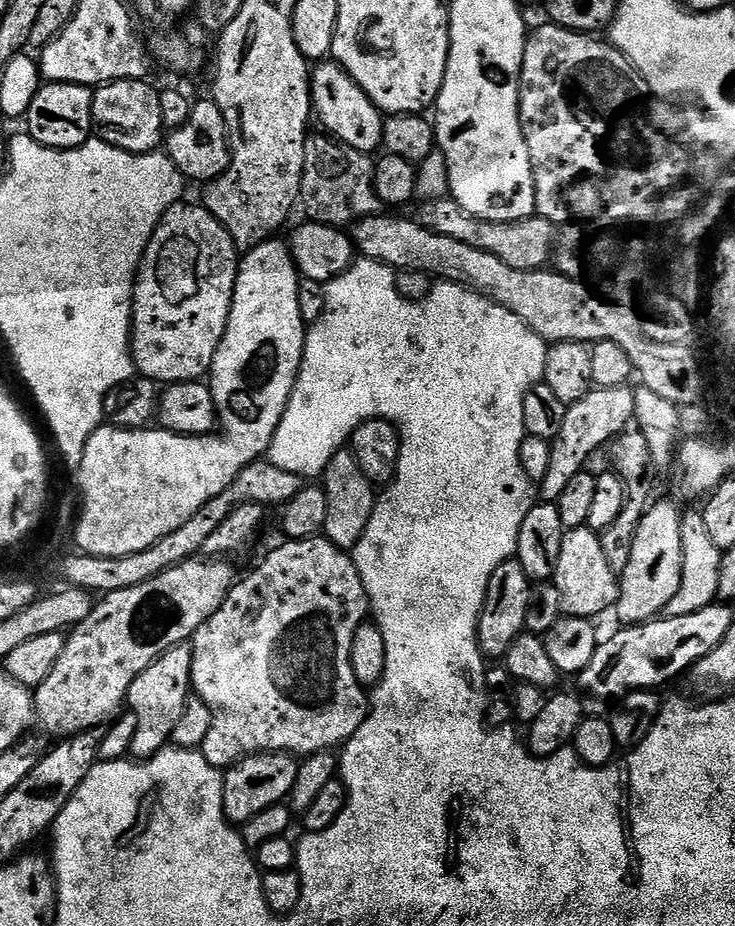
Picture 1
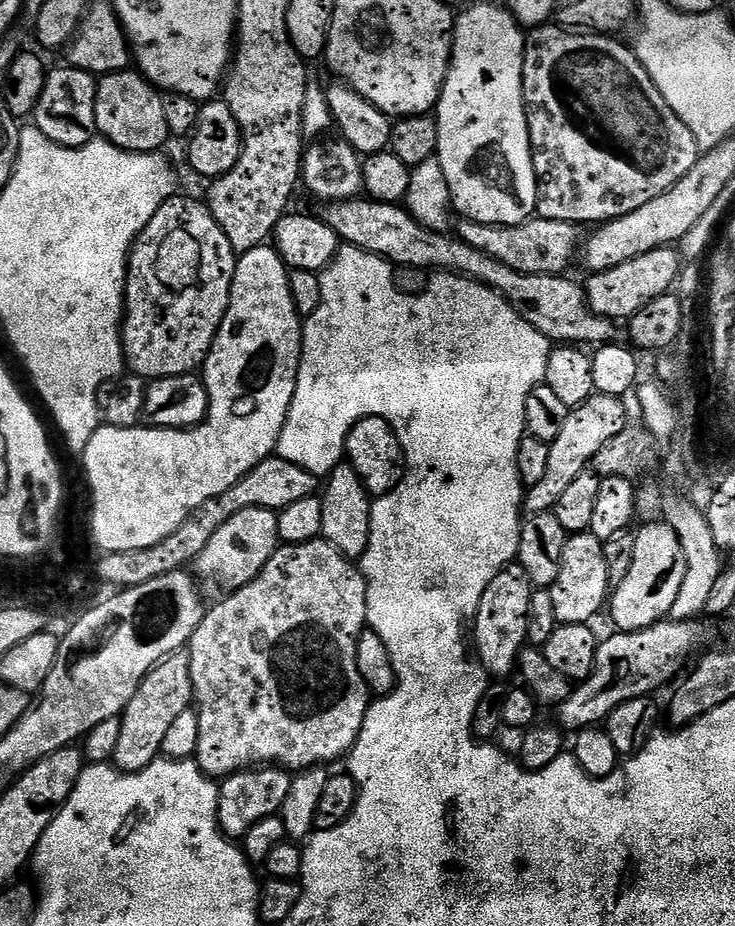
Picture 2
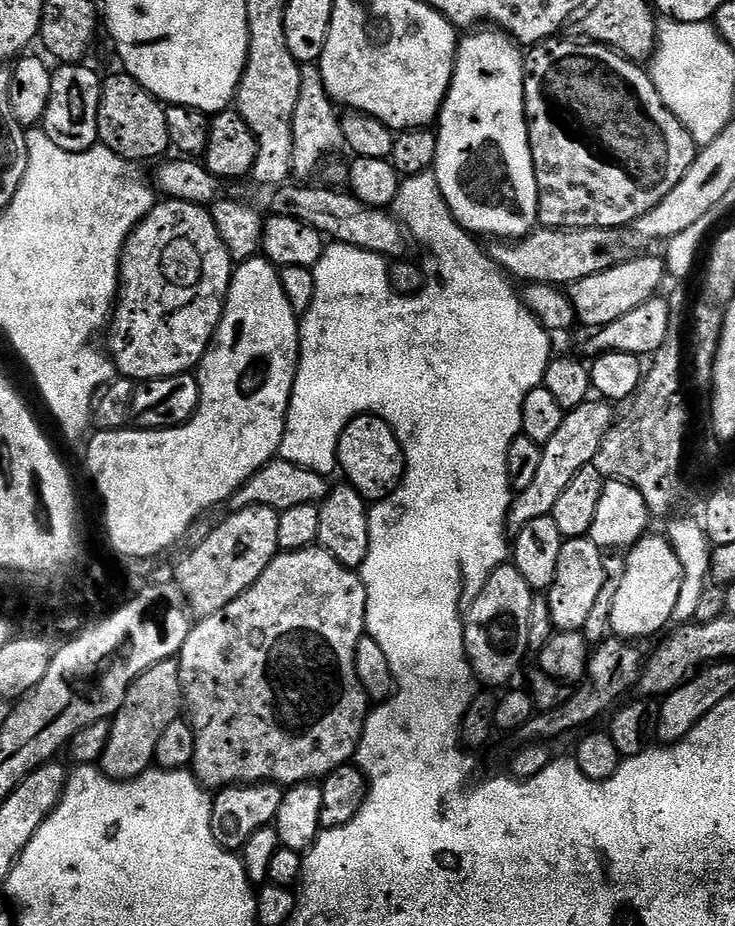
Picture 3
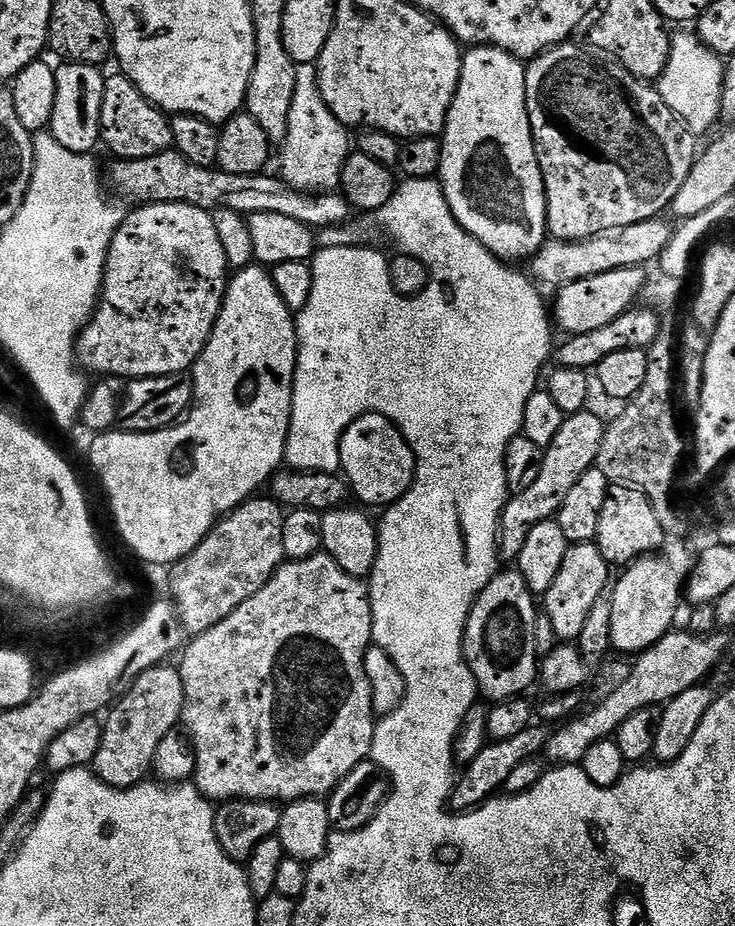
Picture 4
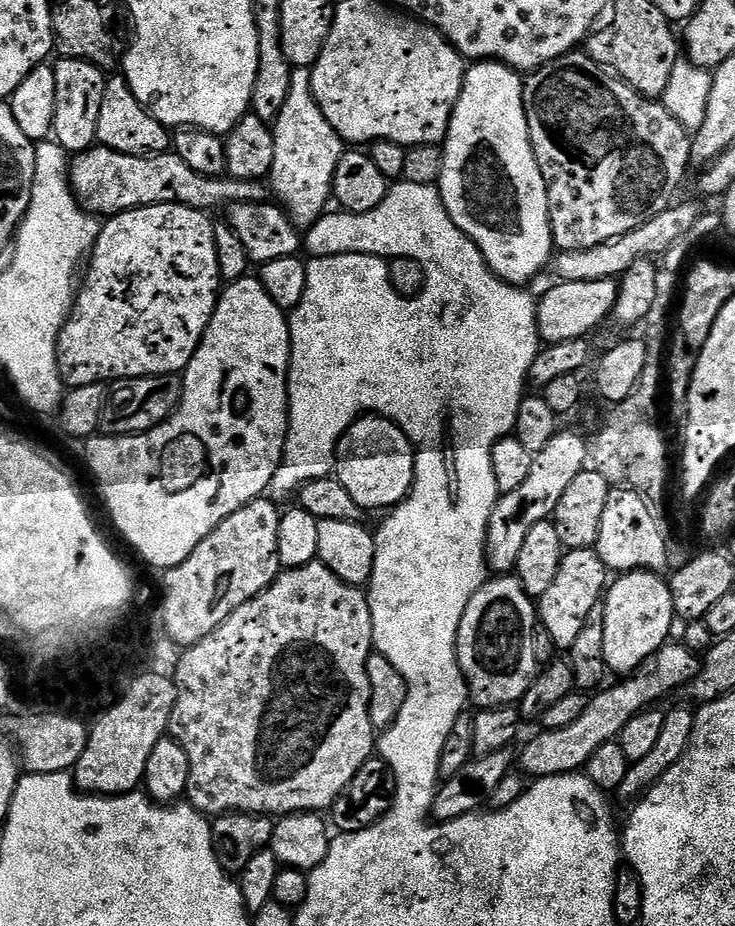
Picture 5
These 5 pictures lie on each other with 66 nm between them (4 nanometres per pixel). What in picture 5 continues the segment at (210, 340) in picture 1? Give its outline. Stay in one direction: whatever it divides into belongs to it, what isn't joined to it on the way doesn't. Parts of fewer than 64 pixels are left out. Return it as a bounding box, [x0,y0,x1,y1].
[56,204,222,389]

